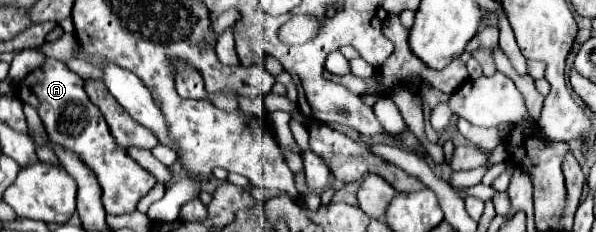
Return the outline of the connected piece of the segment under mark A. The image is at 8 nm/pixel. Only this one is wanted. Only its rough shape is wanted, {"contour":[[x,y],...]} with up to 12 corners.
{"contour":[[46,59],[16,87],[50,141],[96,173],[106,213],[156,177],[120,149],[84,79]]}

